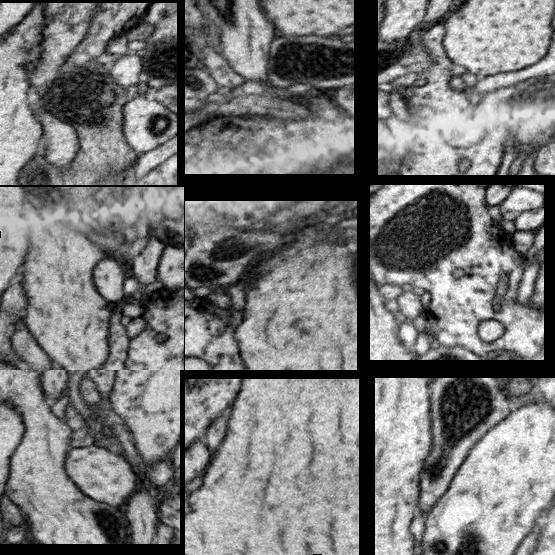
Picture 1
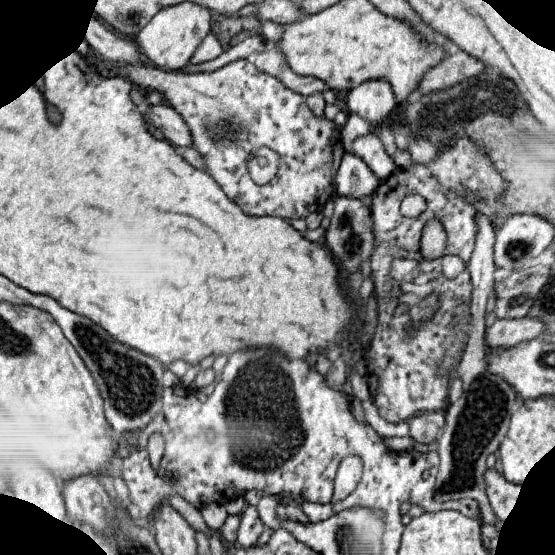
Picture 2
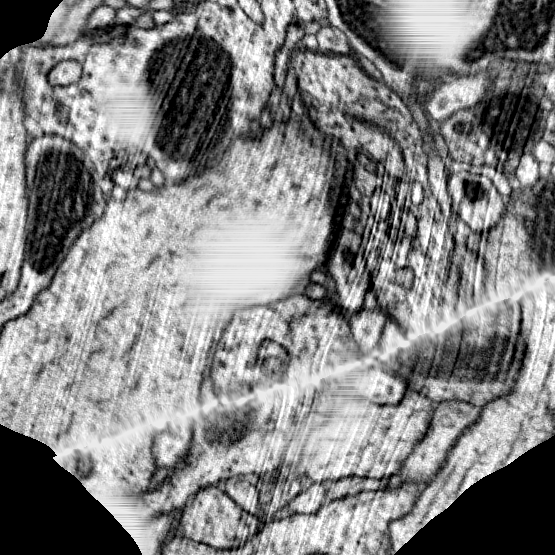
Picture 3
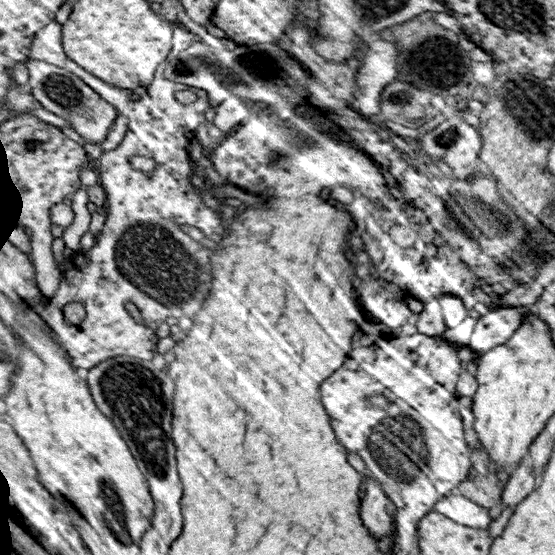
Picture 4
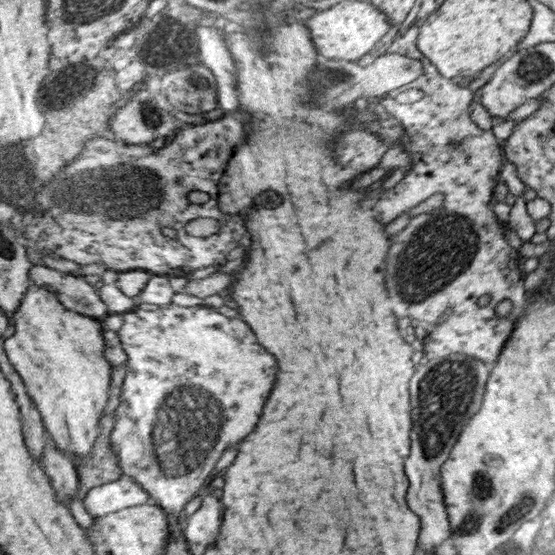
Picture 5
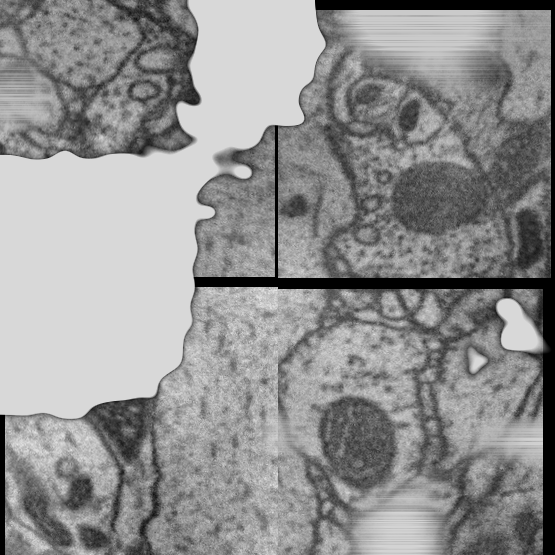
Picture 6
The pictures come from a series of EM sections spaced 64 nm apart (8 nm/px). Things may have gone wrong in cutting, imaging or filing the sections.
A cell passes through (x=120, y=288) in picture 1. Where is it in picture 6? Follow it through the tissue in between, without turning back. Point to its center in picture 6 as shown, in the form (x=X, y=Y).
(x=487, y=295)

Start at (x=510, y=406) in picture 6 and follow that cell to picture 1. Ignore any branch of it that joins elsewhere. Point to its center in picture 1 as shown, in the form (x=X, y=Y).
(x=73, y=320)

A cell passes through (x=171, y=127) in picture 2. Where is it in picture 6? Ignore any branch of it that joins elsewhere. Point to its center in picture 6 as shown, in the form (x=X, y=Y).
(x=332, y=546)

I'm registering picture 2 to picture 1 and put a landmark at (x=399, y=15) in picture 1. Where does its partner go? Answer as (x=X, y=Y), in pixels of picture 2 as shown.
(x=503, y=487)

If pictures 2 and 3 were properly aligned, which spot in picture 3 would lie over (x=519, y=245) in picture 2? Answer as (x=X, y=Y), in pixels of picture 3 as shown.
(x=469, y=194)

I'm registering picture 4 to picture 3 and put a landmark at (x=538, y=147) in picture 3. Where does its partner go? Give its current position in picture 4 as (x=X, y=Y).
(x=471, y=68)

